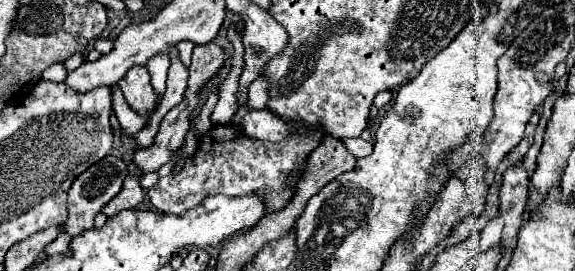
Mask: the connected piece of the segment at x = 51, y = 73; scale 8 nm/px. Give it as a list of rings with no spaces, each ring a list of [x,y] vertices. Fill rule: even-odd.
[[[53,64],[53,66],[49,66],[45,72],[43,72],[43,76],[41,76],[41,80],[51,80],[51,82],[63,82],[65,78],[67,78],[67,68],[65,68],[65,64]]]

